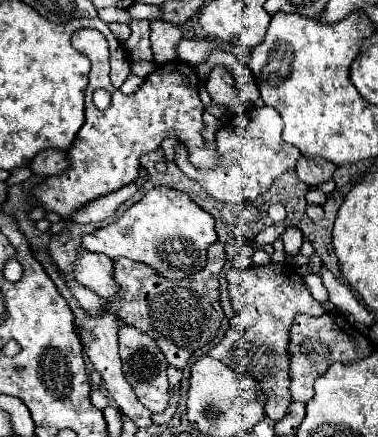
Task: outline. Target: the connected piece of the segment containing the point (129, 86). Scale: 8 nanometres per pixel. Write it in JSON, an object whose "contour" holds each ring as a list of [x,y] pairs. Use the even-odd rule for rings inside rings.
{"contour":[[[131,73],[131,75],[127,77],[127,81],[125,81],[125,83],[123,83],[123,85],[120,87],[120,90],[125,95],[130,95],[131,93],[136,92],[141,85],[143,85],[143,79]]]}

